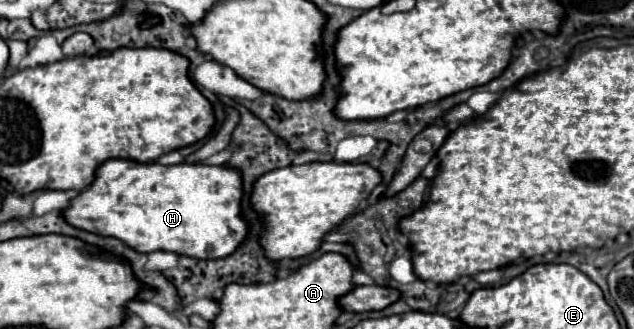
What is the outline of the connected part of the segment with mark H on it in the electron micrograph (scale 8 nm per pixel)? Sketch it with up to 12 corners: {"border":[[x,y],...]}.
{"border":[[105,160],[67,224],[137,252],[237,250],[241,176]]}

